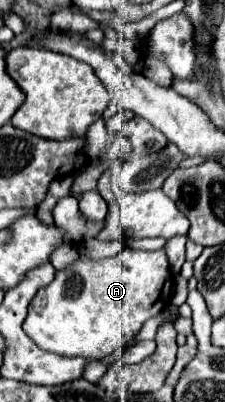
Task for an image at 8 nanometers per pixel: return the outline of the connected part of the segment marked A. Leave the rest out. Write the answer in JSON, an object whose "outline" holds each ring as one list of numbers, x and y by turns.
{"outline":[[125,247,115,257,91,259,79,257,61,271,55,271,55,279,37,291,29,305,29,313,23,321,23,331,45,351,59,353,65,357,85,357,85,359,105,359,115,349,125,349,135,335,141,331,141,325,155,317,165,307,163,291,173,287,171,269,167,263,165,251,137,251]]}

